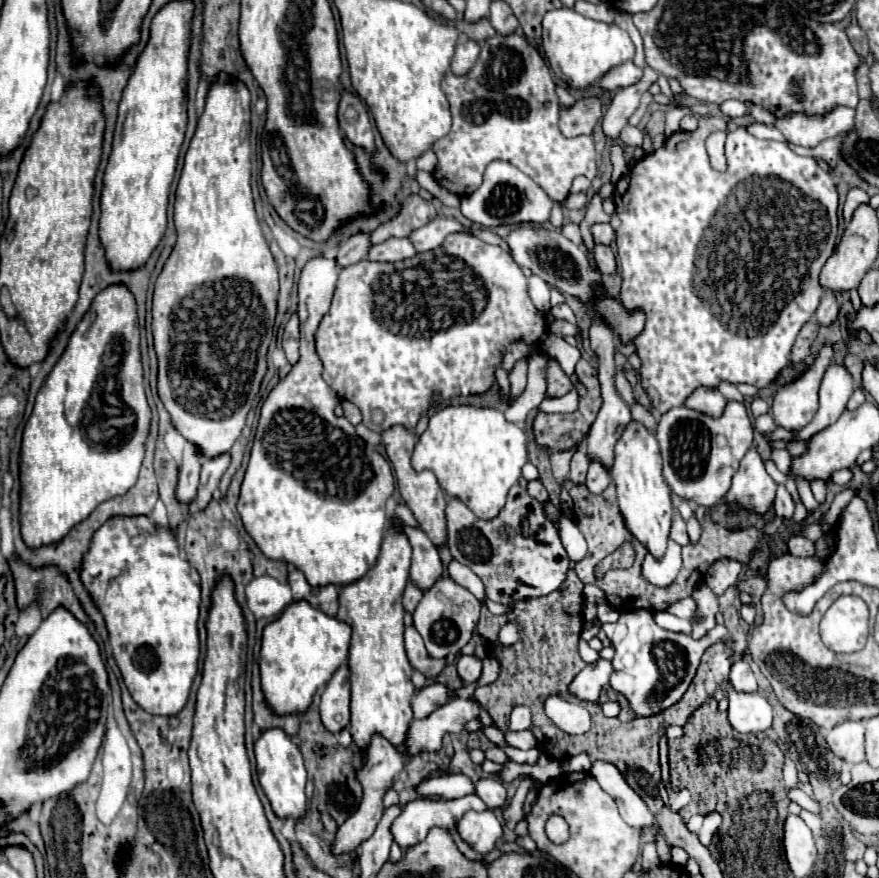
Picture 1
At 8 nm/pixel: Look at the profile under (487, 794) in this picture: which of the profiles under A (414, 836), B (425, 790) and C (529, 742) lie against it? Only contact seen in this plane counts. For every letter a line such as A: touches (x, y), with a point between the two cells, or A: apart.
A: touches (481, 799)
B: touches (475, 786)
C: apart

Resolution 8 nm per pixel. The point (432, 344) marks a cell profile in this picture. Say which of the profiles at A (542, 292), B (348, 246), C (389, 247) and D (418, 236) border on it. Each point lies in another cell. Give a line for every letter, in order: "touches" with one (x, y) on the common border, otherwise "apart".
A: touches (531, 297)
B: touches (353, 263)
C: touches (390, 262)
D: touches (439, 245)

